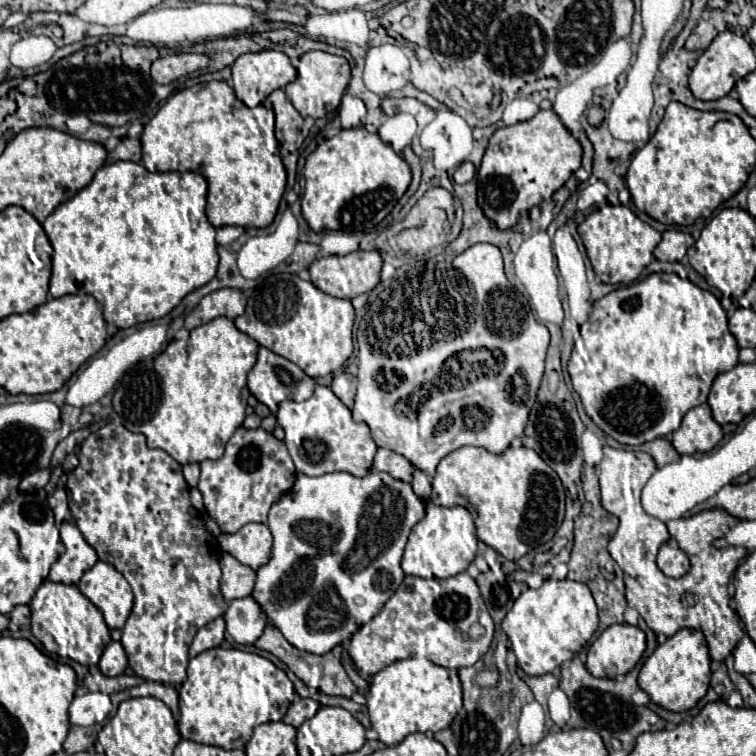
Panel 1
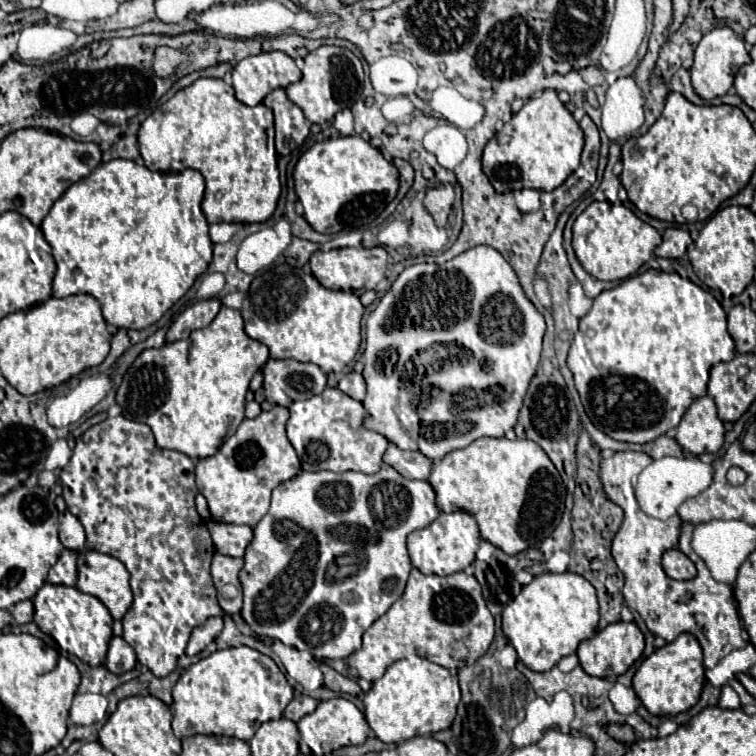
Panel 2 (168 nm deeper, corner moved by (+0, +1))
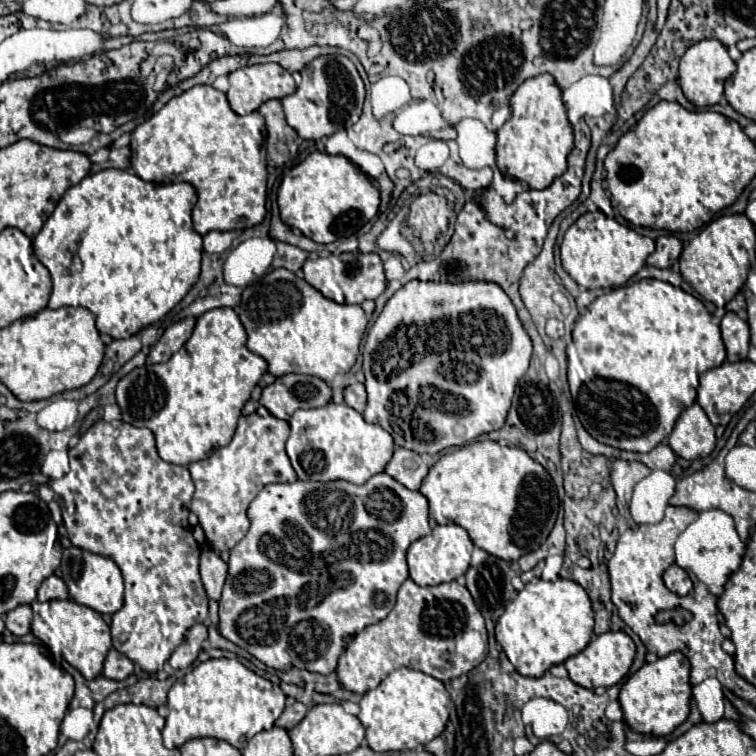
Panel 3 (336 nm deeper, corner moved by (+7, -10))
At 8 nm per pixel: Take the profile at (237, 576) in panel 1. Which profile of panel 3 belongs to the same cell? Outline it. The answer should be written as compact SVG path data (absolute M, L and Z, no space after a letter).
M202 547L200 575L202 575L202 583L204 583L208 597L218 601L222 595L224 581L226 581L226 563L210 547Z

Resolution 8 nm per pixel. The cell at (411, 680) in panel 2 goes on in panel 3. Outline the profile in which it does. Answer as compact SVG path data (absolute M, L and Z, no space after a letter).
M400 667L392 671L376 689L362 695L358 703L358 719L366 729L366 741L372 751L386 753L416 749L416 745L426 745L444 731L452 704L442 681L422 671Z

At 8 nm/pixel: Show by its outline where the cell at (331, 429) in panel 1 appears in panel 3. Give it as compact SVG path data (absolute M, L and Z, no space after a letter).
M328 403L318 409L298 409L290 417L286 453L298 479L302 481L344 479L354 485L362 485L372 475L384 471L394 453L394 439L382 427L366 423L352 407Z

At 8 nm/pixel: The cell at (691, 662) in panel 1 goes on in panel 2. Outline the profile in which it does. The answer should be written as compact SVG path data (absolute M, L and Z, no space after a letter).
M681 634L671 644L655 650L633 676L633 690L637 692L641 704L653 716L677 716L697 704L701 688L705 684L703 652L693 634Z

